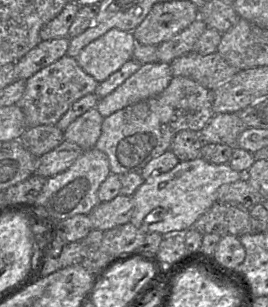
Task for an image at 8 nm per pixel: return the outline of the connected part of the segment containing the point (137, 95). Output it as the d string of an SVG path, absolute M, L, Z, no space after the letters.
M146 63L128 77L113 92L99 99L97 111L103 118L125 107L160 94L173 78L170 64Z

